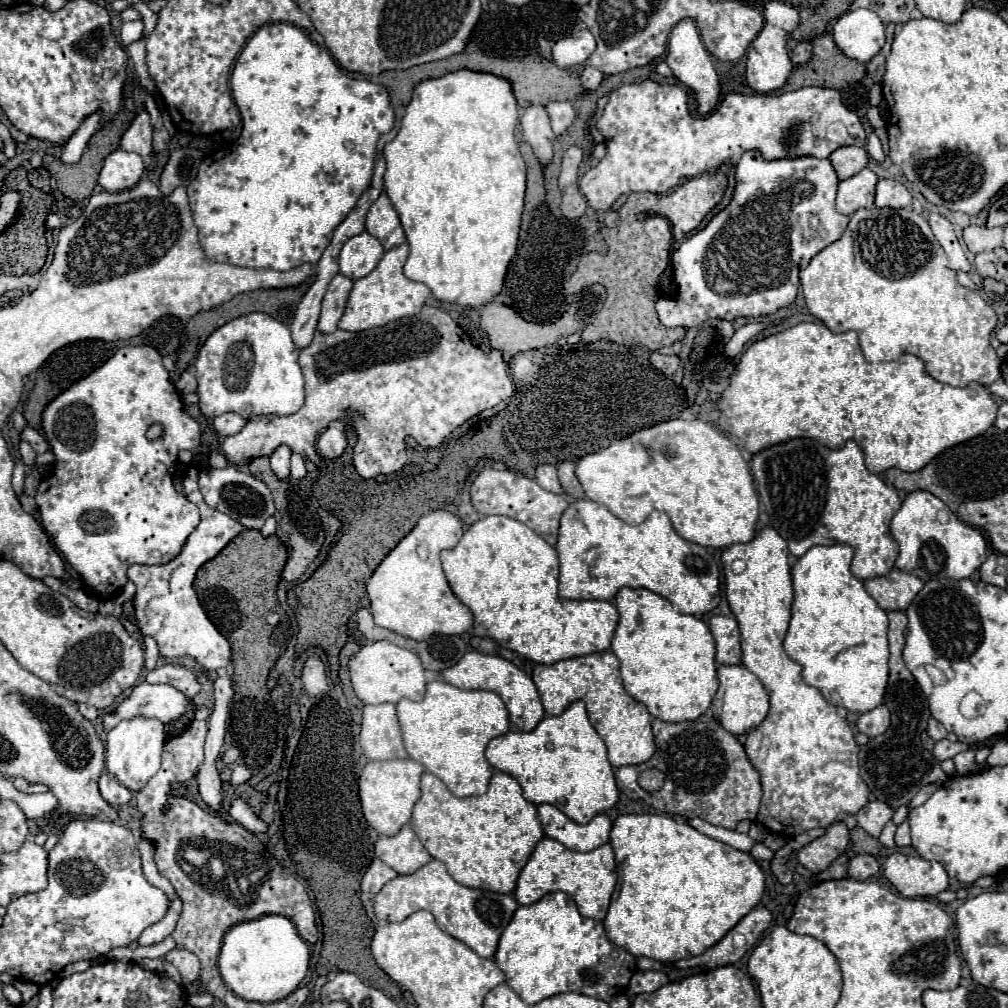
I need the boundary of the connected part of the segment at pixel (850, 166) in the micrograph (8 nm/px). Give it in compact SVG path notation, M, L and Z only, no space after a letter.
M843 146L837 148L831 156L829 156L839 180L847 180L851 176L855 176L859 170L863 170L869 162L867 150L859 148L859 146Z

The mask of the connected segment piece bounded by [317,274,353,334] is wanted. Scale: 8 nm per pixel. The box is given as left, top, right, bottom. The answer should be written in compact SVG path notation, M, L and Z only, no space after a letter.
M337 274L331 280L331 284L327 288L327 294L323 298L323 310L321 310L321 318L319 318L317 330L325 332L325 334L337 330L337 324L339 324L343 312L345 312L351 288L353 288L353 280L349 280L343 274Z

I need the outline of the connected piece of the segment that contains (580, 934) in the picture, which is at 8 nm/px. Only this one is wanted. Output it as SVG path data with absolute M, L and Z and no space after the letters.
M551 892L531 906L519 906L499 938L493 960L503 970L505 982L527 1004L537 1004L561 992L579 992L609 1002L615 994L625 992L631 976L637 972L637 958L627 950L611 944L605 936L603 922L581 916L573 898L565 892Z

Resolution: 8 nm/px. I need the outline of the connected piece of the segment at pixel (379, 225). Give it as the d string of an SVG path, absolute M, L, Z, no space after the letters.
M381 192L381 196L371 204L365 220L365 230L371 236L375 236L385 250L391 250L393 246L399 246L405 242L403 226L385 192Z

